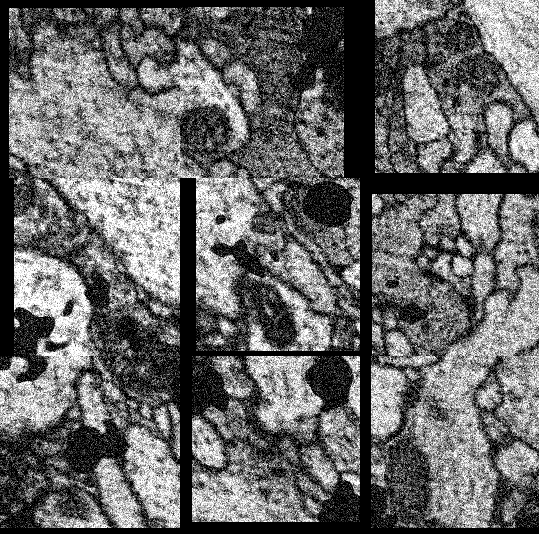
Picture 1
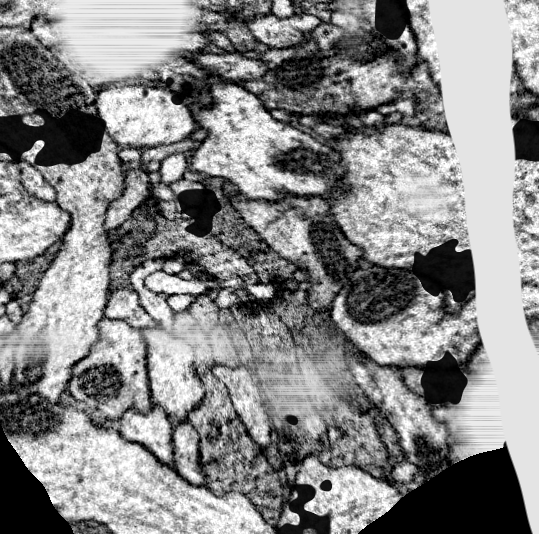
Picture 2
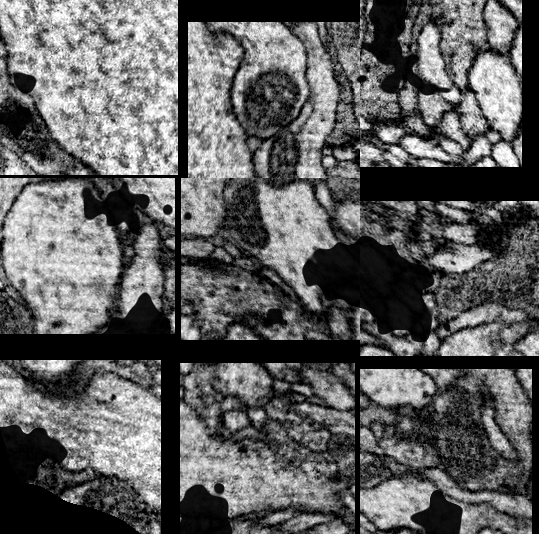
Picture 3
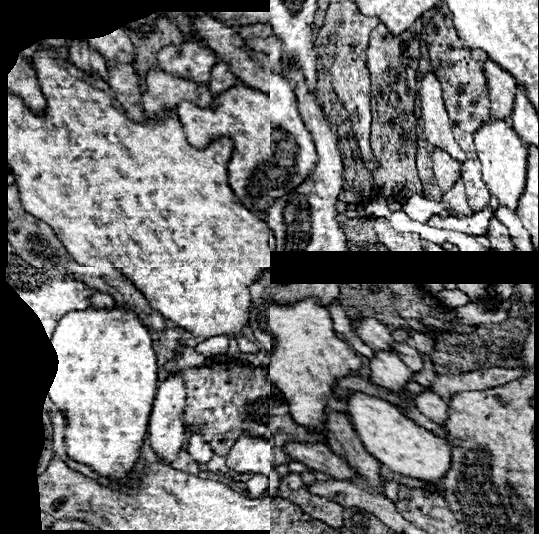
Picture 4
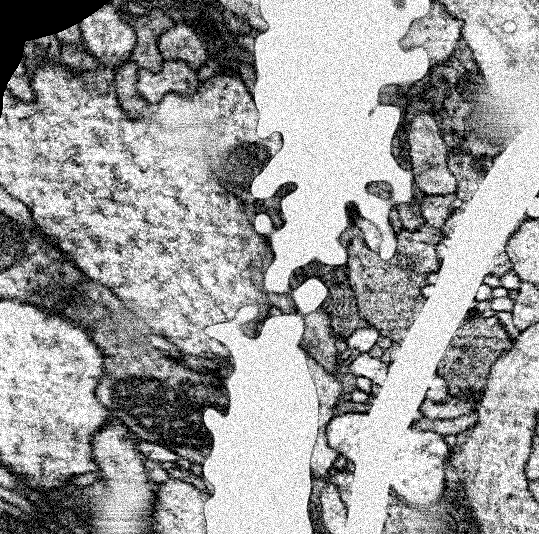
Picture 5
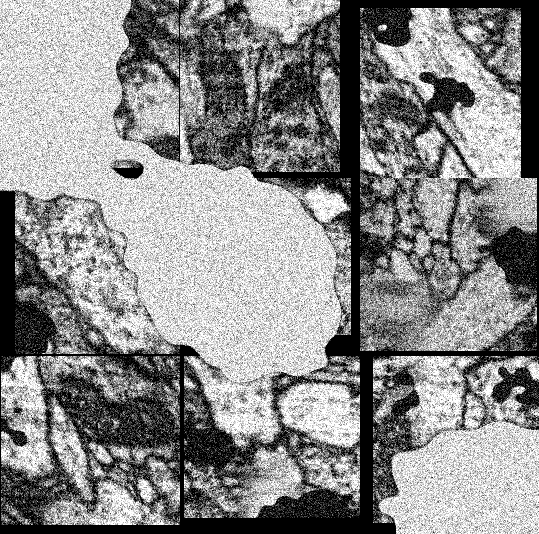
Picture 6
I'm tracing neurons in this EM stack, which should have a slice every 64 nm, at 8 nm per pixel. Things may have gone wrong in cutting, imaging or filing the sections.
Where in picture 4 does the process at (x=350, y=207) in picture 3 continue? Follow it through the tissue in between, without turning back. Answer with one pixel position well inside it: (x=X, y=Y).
(x=374, y=334)

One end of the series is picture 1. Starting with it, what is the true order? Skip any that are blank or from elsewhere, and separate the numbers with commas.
1, 5, 6, 2, 4, 3

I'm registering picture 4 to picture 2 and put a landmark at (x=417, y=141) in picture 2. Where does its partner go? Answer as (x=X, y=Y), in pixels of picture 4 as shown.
(x=192, y=320)

